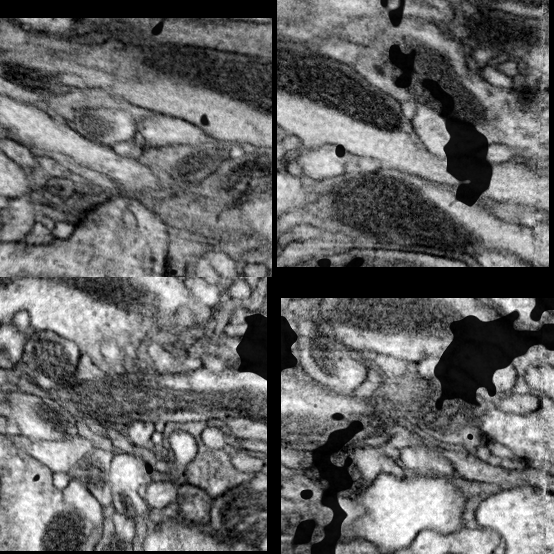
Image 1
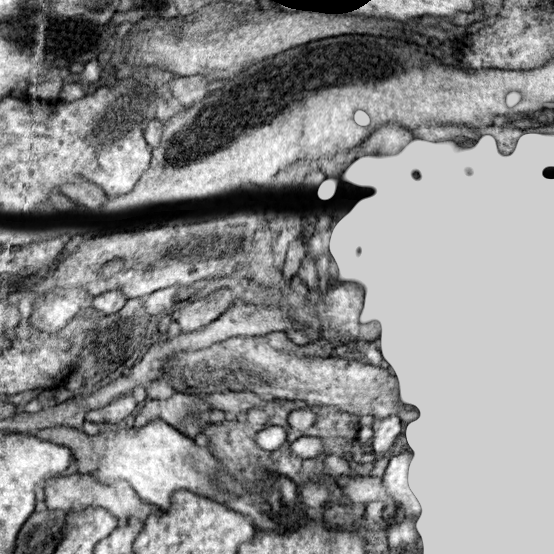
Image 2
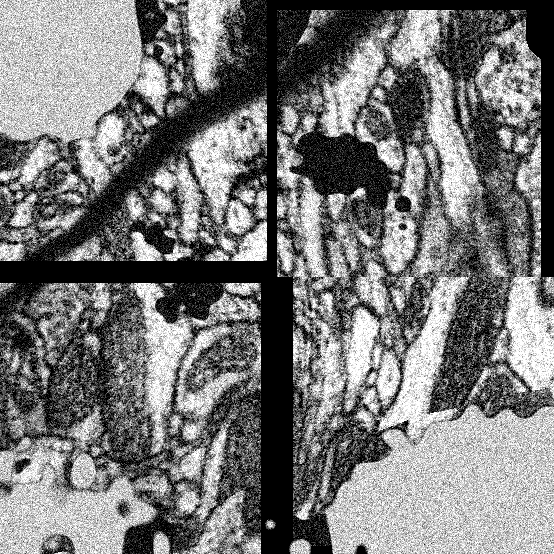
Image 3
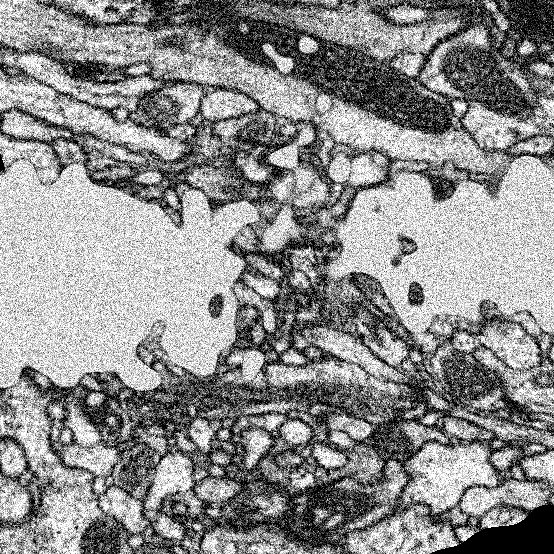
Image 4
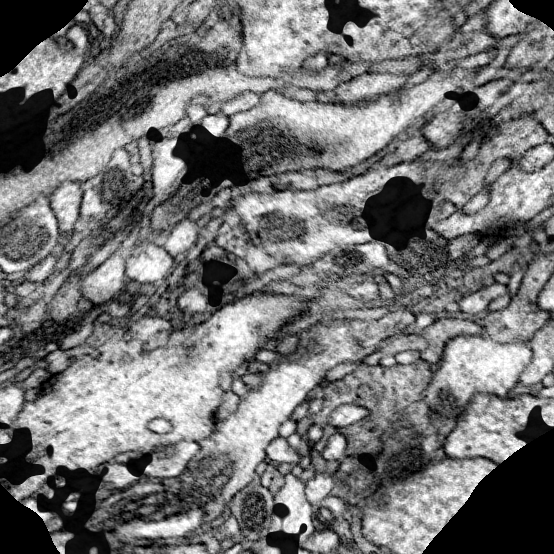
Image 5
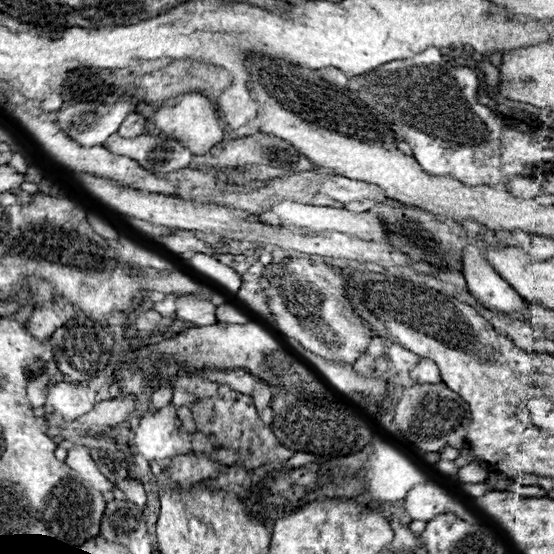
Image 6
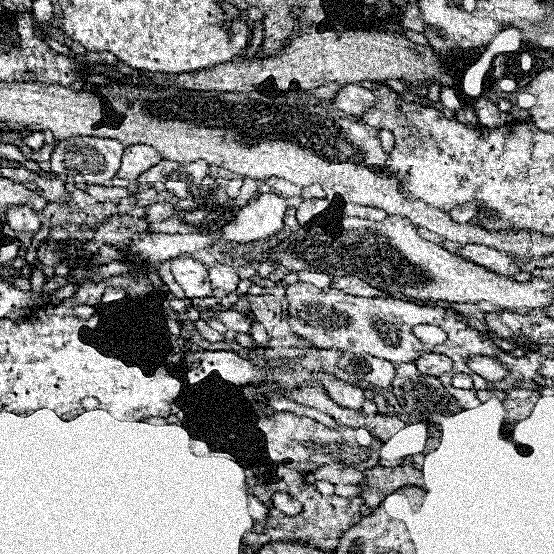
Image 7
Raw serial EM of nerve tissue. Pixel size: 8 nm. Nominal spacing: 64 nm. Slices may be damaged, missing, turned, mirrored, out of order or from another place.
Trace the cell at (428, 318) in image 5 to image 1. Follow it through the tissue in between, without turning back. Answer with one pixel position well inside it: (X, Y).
(399, 441)

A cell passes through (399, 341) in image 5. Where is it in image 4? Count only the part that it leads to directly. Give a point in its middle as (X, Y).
(358, 430)

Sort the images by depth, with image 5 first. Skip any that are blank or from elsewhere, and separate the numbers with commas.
5, 7, 2, 4, 1, 3, 6

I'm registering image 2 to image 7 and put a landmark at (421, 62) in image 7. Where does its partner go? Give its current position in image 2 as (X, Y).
(115, 43)

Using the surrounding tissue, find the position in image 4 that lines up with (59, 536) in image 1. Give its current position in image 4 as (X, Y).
(95, 542)

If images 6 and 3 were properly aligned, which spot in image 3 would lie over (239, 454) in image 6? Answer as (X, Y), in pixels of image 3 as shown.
(42, 303)

